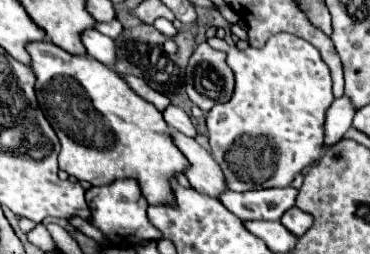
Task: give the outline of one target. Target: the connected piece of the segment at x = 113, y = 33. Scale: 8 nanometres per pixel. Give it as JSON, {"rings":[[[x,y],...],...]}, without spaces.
{"rings":[[[115,19],[107,23],[96,22],[95,29],[115,40],[121,34],[123,27],[122,24],[117,19]]]}

